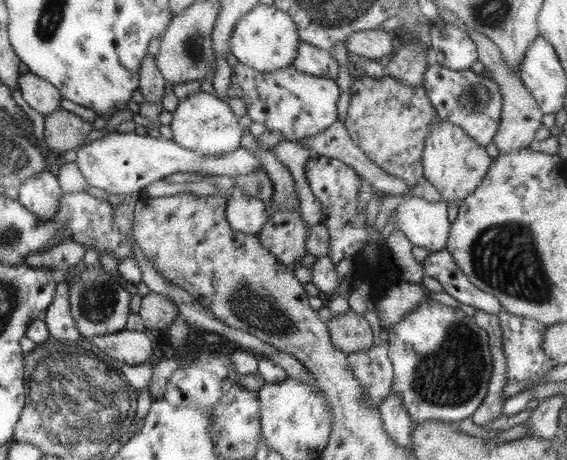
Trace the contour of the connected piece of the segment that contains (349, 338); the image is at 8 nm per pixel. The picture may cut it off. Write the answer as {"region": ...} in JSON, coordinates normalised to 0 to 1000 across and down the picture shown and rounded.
{"region":[[[619,670],[608,683],[587,687],[577,696],[584,743],[601,765],[640,765],[654,754],[658,743],[658,717],[642,687],[631,687]]]}

